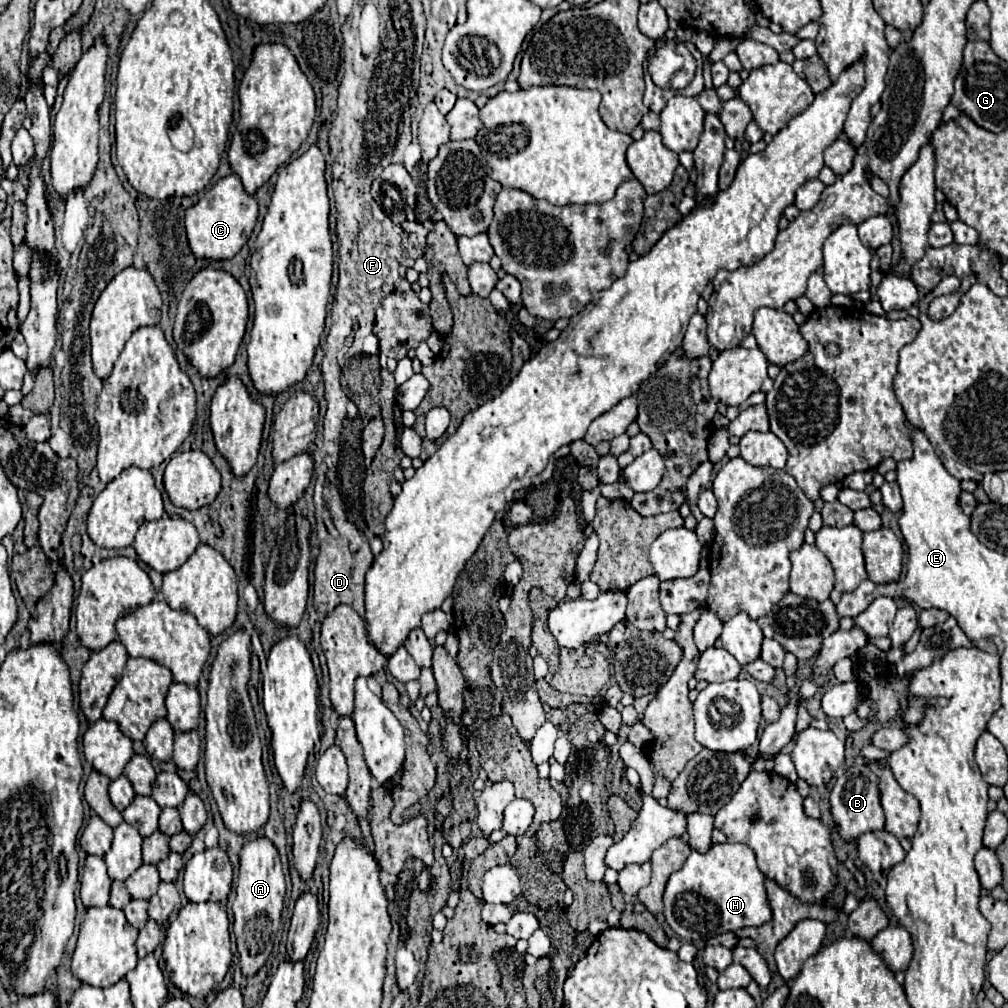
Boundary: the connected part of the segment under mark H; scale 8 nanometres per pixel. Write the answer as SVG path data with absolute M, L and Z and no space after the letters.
M713 844L705 854L693 850L665 886L665 922L677 938L687 942L707 942L723 932L761 926L771 918L763 880L765 876L757 868L755 852L747 844Z

